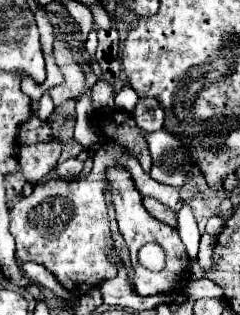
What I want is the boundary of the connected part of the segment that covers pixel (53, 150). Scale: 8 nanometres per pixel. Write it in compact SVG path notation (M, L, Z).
M38 142L32 146L20 146L18 166L28 184L40 182L58 162L62 146L58 142Z

